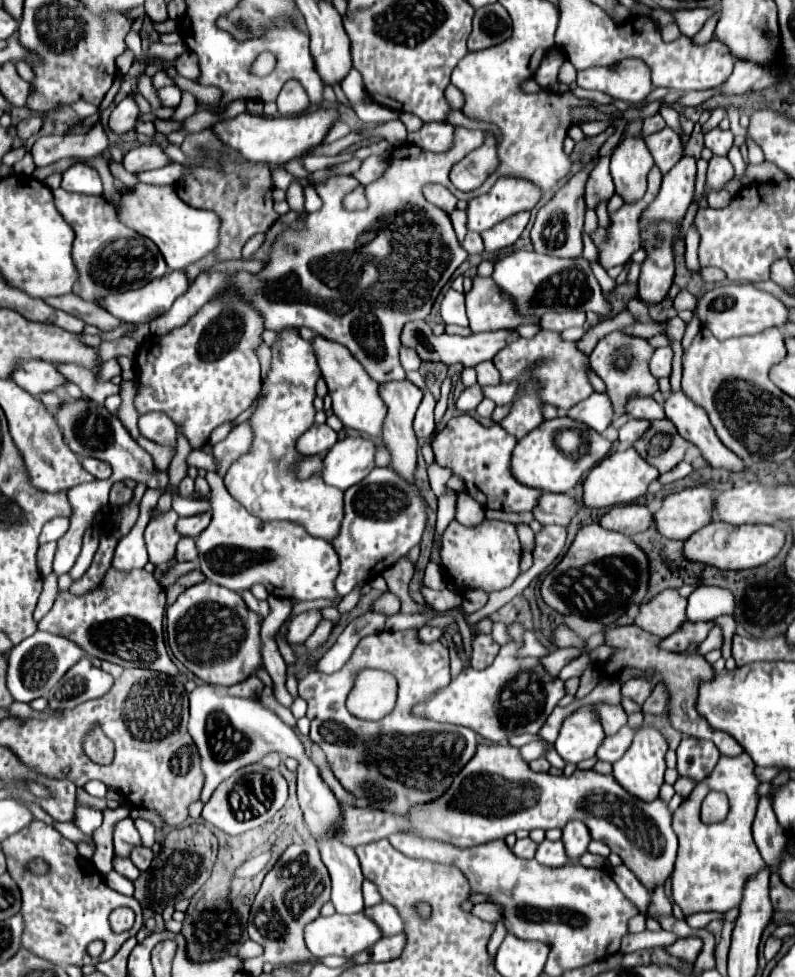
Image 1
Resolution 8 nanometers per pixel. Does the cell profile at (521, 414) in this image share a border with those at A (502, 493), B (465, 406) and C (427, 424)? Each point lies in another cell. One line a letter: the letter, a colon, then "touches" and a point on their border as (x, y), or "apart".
A: touches (508, 432)
B: apart
C: apart

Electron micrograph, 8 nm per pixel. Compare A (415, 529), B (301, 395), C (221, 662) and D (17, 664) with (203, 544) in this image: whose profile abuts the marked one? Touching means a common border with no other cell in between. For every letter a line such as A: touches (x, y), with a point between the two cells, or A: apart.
A: touches (339, 568)
B: touches (273, 519)
C: touches (222, 585)
D: apart

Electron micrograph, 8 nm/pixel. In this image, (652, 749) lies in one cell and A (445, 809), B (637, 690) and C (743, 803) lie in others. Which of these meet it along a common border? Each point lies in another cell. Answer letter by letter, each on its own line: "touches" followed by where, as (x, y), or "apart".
A: touches (631, 793)
B: apart
C: apart

